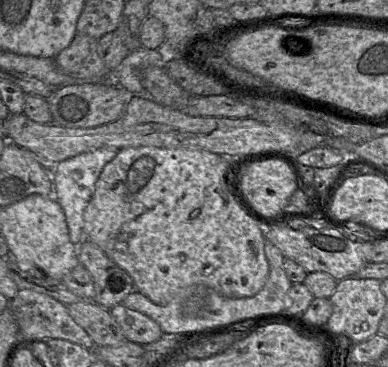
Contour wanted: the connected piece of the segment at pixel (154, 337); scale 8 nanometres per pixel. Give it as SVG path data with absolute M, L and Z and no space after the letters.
M123 303L114 306L110 312L126 341L143 346L159 340L163 335L157 322L141 312L127 308Z

